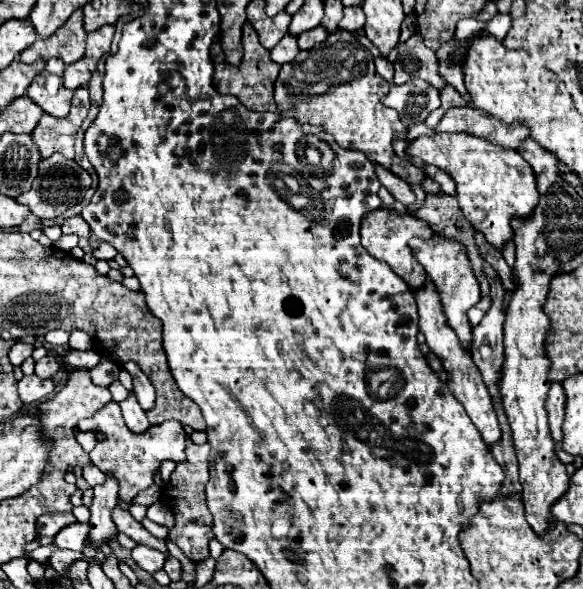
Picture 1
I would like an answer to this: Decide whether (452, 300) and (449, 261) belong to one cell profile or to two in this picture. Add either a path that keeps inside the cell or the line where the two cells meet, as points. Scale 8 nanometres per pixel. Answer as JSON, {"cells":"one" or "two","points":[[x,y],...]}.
{"cells":"one","points":[[451,281]]}

